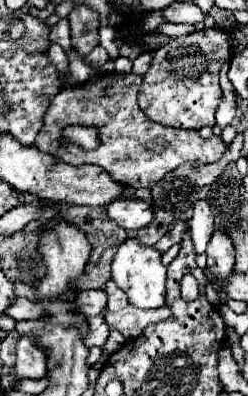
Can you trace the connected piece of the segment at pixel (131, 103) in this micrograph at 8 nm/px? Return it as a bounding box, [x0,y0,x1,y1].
[34,73,226,187]

